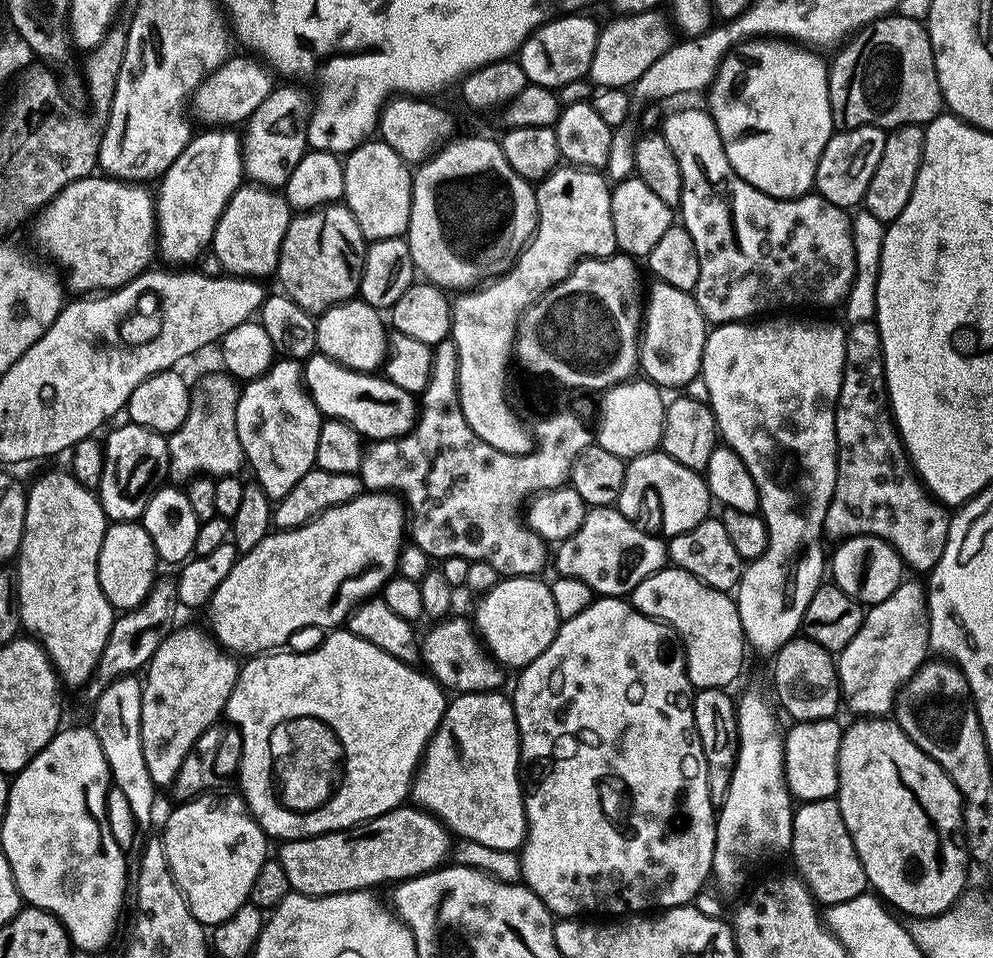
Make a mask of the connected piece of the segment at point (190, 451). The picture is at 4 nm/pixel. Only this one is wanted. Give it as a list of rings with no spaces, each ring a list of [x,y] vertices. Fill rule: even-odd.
[[[227,374],[208,376],[204,380],[204,405],[188,411],[186,422],[167,437],[168,463],[171,475],[181,476],[187,482],[197,476],[231,476],[245,467],[244,451],[238,442],[236,429],[237,385]],[[233,384],[233,385],[232,385]]]

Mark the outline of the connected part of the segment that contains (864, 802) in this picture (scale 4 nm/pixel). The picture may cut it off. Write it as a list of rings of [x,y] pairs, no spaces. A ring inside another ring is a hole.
[[[860,718],[843,729],[840,737],[840,757],[838,764],[840,766],[840,787],[836,789],[835,799],[842,810],[843,821],[846,822],[846,828],[850,830],[850,838],[854,842],[854,850],[858,854],[858,858],[862,862],[862,866],[866,870],[866,878],[869,885],[897,913],[905,912],[908,918],[927,918],[929,916],[937,916],[942,914],[960,896],[963,896],[968,883],[968,864],[970,865],[970,853],[968,845],[964,838],[964,800],[960,797],[958,786],[954,786],[954,782],[946,774],[946,770],[942,770],[942,766],[938,766],[938,762],[934,762],[934,758],[926,755],[911,738],[908,737],[899,724],[892,718]]]

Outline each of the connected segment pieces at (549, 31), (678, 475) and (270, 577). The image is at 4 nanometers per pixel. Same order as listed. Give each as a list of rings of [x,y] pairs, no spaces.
[[[560,14],[537,28],[518,53],[518,63],[528,82],[555,90],[566,82],[585,79],[590,62],[594,62],[594,50],[598,46],[600,31],[588,14]]]
[[[662,450],[647,452],[641,456],[633,456],[626,464],[626,478],[622,482],[622,494],[617,498],[615,507],[627,520],[639,517],[640,503],[644,500],[648,488],[656,491],[660,499],[660,520],[664,523],[665,537],[671,538],[678,534],[686,534],[686,530],[694,530],[698,522],[709,519],[714,501],[708,491],[707,479],[701,473],[682,466],[674,458],[670,458]]]
[[[361,494],[356,499],[346,502],[342,506],[336,506],[316,516],[309,524],[304,524],[300,528],[286,528],[283,530],[272,530],[254,550],[243,553],[237,559],[236,565],[226,574],[222,586],[214,590],[210,603],[207,605],[208,620],[212,623],[210,632],[218,641],[221,648],[229,653],[237,654],[241,652],[241,657],[251,658],[257,654],[267,654],[273,650],[280,650],[285,647],[284,644],[291,638],[295,632],[300,632],[303,628],[324,628],[323,630],[332,630],[337,626],[343,625],[347,621],[351,611],[357,604],[375,597],[384,587],[384,583],[391,576],[397,575],[400,562],[400,550],[406,540],[406,508],[395,495],[392,494]]]

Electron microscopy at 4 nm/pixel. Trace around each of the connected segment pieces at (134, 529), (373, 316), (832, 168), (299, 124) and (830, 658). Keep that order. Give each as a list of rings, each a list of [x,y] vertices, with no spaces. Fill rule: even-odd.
[[[113,521],[103,535],[98,560],[99,586],[113,609],[129,612],[139,607],[157,581],[156,566],[159,564],[160,559],[154,550],[154,544],[141,523]]]
[[[359,298],[344,300],[332,308],[327,308],[324,313],[315,317],[316,347],[319,355],[329,356],[355,372],[375,373],[383,365],[384,357],[388,354],[390,335],[385,317],[383,320],[380,316],[383,316],[381,309],[370,306]]]
[[[874,126],[833,131],[830,142],[826,142],[826,150],[822,150],[822,158],[818,158],[815,191],[839,208],[852,210],[855,204],[857,207],[870,186],[870,178],[874,178],[874,170],[878,170],[887,137],[885,129]]]
[[[276,86],[266,98],[266,102],[262,102],[262,106],[258,106],[258,110],[254,110],[254,114],[248,117],[246,121],[248,130],[246,132],[245,129],[243,133],[242,143],[244,146],[244,174],[251,183],[277,190],[285,187],[291,172],[298,166],[298,162],[302,160],[308,148],[308,119],[312,116],[313,107],[313,101],[308,101],[308,96],[302,89]]]
[[[793,638],[774,654],[772,678],[776,682],[775,699],[779,707],[789,712],[793,721],[831,720],[842,708],[840,679],[836,673],[833,653],[826,651],[818,642],[807,638]]]

